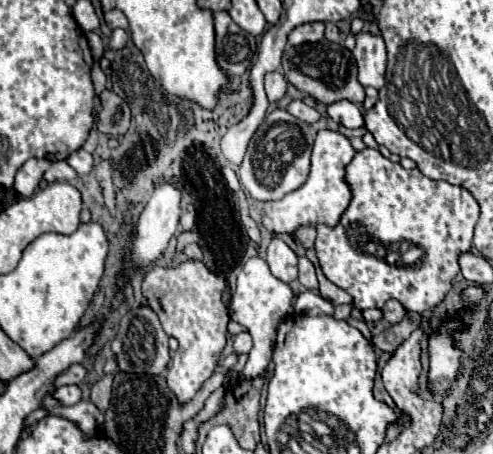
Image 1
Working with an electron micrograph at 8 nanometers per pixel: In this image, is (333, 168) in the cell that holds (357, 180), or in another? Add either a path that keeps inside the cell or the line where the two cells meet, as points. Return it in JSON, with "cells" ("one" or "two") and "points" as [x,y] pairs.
{"cells":"two","points":[[341,216],[351,201],[350,188],[348,183],[344,181],[345,168],[354,158],[356,151]]}

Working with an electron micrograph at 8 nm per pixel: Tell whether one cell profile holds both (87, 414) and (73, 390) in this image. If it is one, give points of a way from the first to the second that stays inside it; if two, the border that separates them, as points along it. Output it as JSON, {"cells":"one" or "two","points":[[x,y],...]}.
{"cells":"two","points":[[53,394],[53,400],[56,400],[57,404],[64,407],[71,407],[83,400]]}

